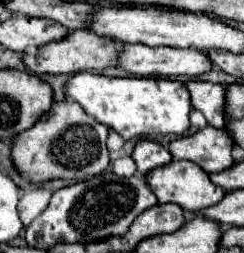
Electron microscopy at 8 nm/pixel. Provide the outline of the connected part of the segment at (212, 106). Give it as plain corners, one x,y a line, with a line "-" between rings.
188,81
186,83
192,107
202,111
208,125
222,129
226,125
226,89
210,81

